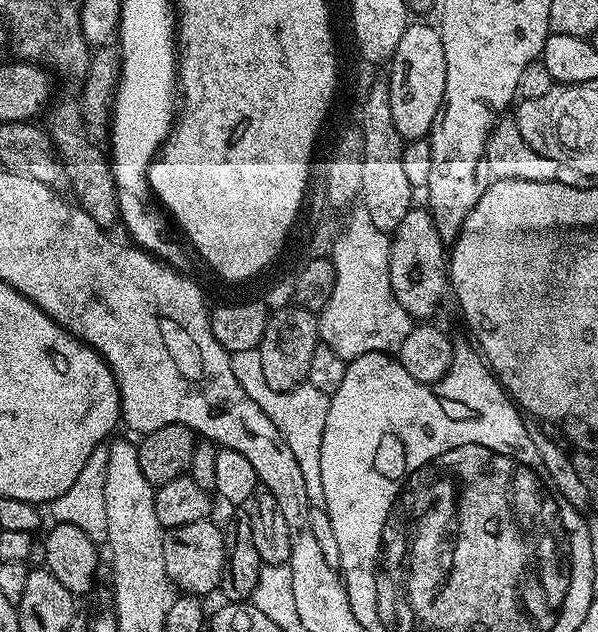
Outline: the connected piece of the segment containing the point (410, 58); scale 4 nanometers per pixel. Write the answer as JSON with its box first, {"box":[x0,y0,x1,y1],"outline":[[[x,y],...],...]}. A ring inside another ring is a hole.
{"box":[387,22,447,140],"outline":[[[410,22],[409,27],[403,33],[399,46],[393,54],[395,61],[388,64],[389,79],[387,78],[387,90],[391,101],[391,121],[395,121],[395,129],[400,133],[402,140],[423,139],[433,127],[435,117],[441,111],[443,101],[443,89],[447,85],[447,57],[443,57],[443,41],[441,32],[436,26],[429,23]]]}

